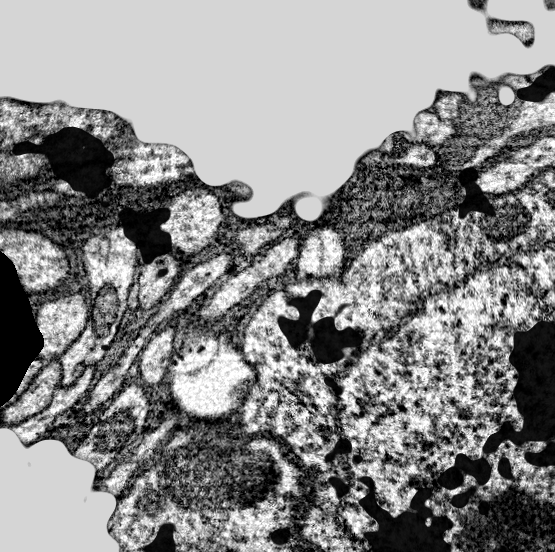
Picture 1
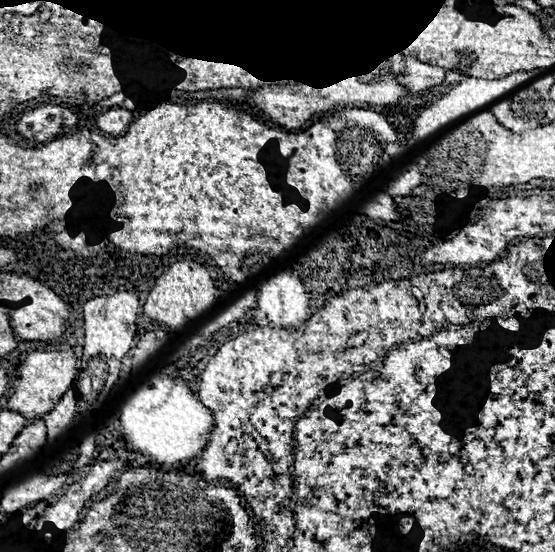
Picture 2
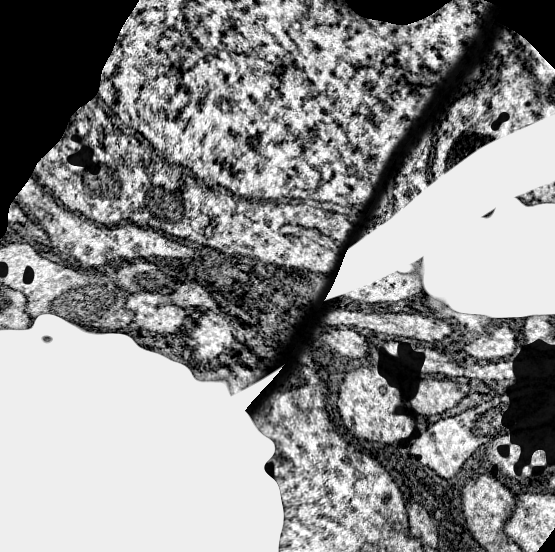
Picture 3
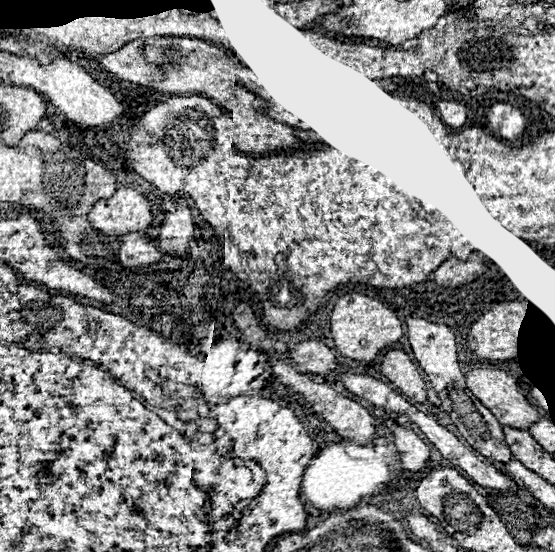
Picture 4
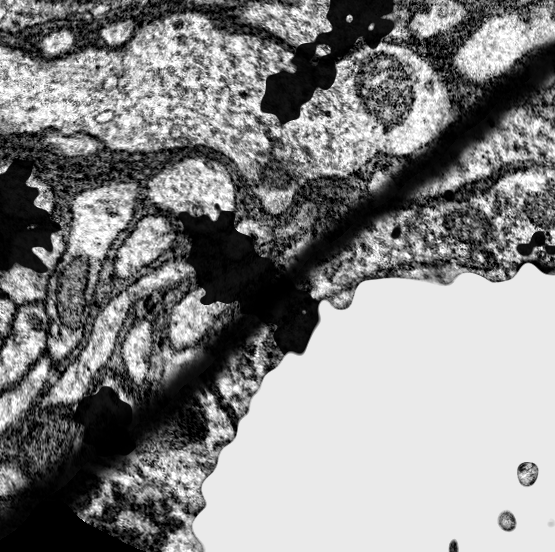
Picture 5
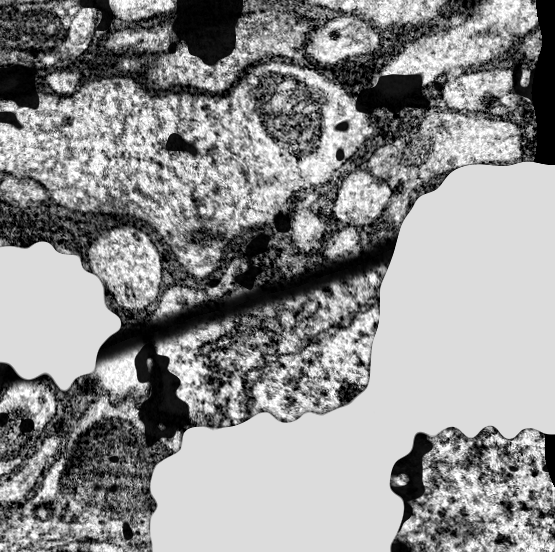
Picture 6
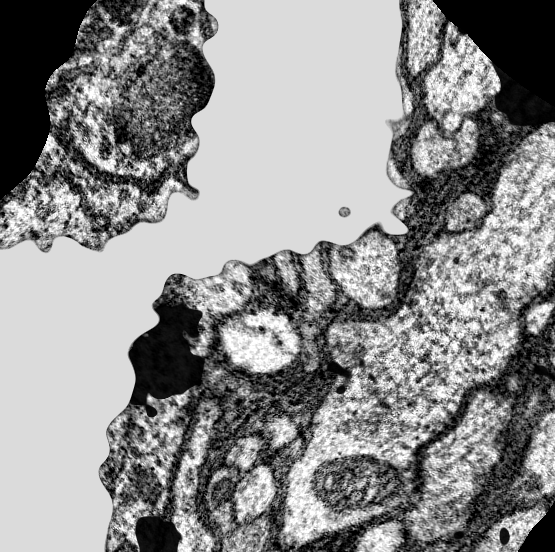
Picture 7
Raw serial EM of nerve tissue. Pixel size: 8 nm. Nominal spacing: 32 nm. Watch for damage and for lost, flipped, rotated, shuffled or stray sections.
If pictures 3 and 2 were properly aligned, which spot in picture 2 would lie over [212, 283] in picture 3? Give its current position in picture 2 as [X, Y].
[370, 235]

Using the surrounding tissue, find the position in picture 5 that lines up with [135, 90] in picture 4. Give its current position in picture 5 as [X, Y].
[437, 41]

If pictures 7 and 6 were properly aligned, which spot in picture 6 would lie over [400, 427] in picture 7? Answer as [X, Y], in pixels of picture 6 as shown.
[221, 131]

